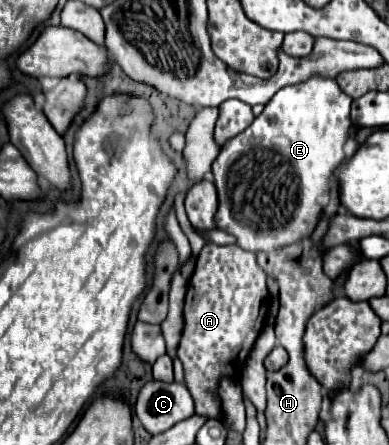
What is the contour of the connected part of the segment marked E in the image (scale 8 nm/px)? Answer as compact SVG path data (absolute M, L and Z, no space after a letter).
M311 77L309 81L277 91L263 113L243 133L229 139L213 161L213 177L219 195L217 229L225 229L229 235L237 237L237 245L251 253L269 253L313 233L323 211L319 197L329 191L333 171L345 159L343 147L351 127L351 101L353 99L339 89L335 79L323 77Z

